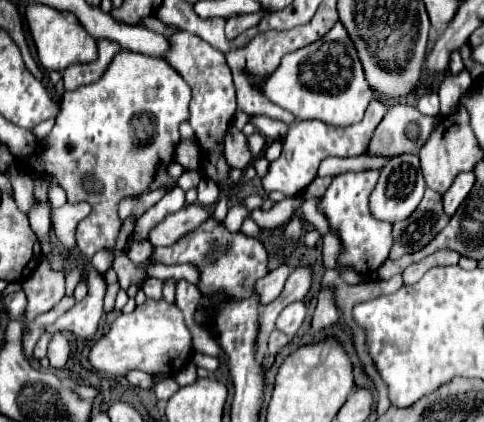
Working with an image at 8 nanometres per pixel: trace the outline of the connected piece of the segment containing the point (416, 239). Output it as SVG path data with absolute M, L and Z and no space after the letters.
M426 189L424 199L414 215L392 225L394 245L390 249L390 259L398 259L406 253L426 247L426 243L430 243L438 235L438 231L446 227L448 221L450 217L442 207L442 195Z

